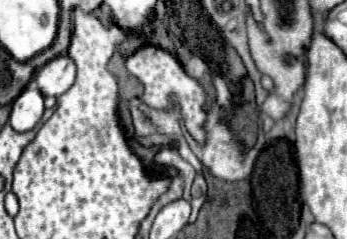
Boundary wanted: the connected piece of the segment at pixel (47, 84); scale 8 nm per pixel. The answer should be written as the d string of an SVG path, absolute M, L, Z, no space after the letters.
M65 54L57 56L57 58L49 60L45 66L37 68L33 80L35 80L41 96L57 98L63 92L67 92L71 88L71 84L75 82L75 64Z

